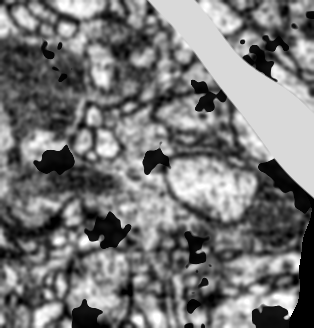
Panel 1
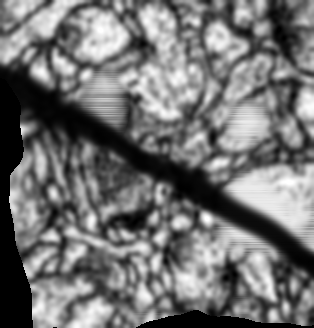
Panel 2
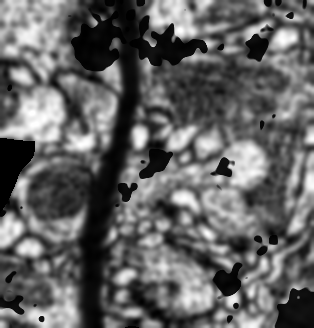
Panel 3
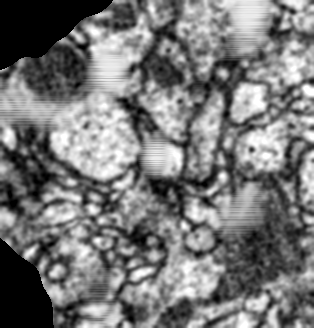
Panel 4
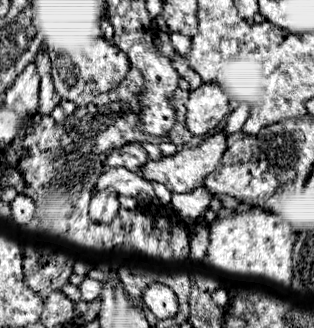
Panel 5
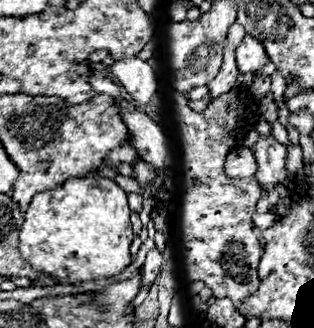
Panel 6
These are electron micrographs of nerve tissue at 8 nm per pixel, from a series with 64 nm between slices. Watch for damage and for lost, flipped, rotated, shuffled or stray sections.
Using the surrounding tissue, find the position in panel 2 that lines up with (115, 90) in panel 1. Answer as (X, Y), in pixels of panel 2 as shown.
(166, 115)

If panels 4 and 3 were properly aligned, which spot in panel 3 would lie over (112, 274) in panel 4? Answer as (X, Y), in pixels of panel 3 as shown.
(193, 246)

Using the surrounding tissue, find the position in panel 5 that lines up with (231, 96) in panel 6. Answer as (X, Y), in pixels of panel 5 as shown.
(37, 128)

